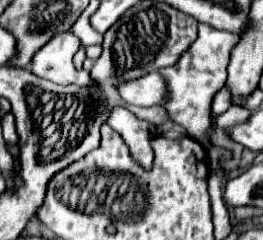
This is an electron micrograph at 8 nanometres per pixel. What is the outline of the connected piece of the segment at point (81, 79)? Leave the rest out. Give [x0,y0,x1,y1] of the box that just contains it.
[32,29,94,87]

